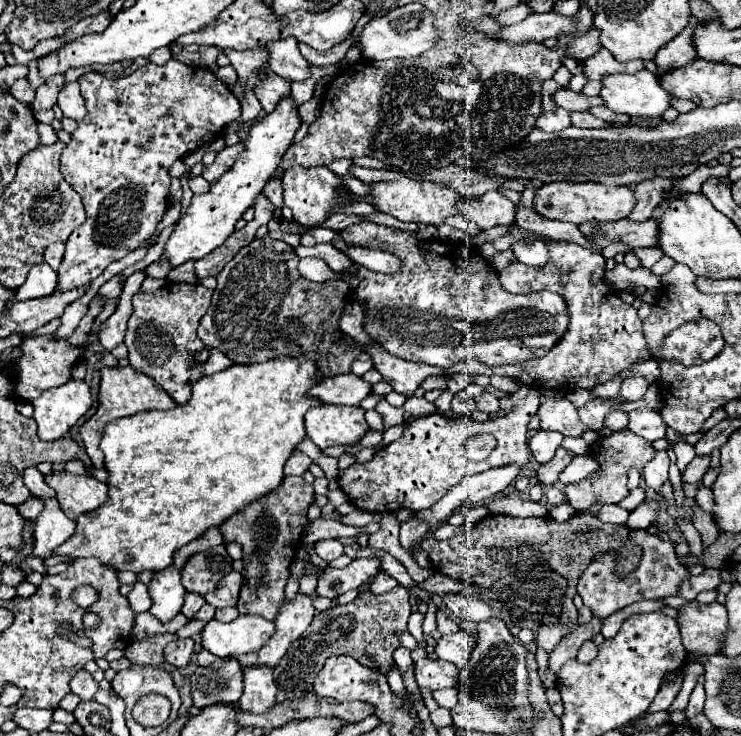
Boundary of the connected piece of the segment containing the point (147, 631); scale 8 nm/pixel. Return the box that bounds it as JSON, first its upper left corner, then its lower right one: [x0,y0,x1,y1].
[131,613,189,639]

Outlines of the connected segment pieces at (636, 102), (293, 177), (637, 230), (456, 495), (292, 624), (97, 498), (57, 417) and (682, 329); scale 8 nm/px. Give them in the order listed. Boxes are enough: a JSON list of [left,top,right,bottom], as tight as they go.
[[599,69,671,117],[281,167,351,227],[579,205,667,249],[423,465,519,527],[237,593,315,667],[45,471,107,519],[31,381,91,441],[662,319,723,365]]

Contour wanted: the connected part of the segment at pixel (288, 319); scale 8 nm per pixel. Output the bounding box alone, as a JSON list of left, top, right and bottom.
[197,235,361,377]

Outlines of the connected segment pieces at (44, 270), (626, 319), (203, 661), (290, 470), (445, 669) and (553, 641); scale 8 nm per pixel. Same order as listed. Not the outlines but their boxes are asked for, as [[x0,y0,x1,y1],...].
[[3,263,57,313],[475,241,647,393],[197,649,228,667],[283,451,311,475],[415,657,457,691],[535,621,569,653]]

